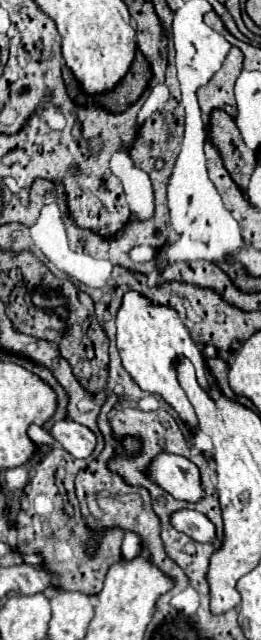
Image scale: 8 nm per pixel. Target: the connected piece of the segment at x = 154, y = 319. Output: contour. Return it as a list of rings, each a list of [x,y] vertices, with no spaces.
[[[128,290],[122,298],[122,306],[116,314],[116,328],[118,328],[116,344],[118,344],[118,350],[120,350],[122,366],[128,370],[132,380],[142,390],[152,392],[152,394],[160,394],[180,414],[180,418],[192,430],[196,430],[194,408],[192,408],[190,400],[186,398],[184,390],[180,388],[180,384],[176,380],[174,366],[176,366],[178,356],[186,356],[186,358],[192,360],[192,364],[196,366],[200,386],[206,388],[212,398],[218,398],[218,394],[216,394],[216,386],[214,386],[214,392],[212,392],[212,382],[206,376],[202,350],[192,340],[188,328],[184,328],[184,322],[180,320],[180,316],[176,316],[176,310],[168,308],[166,304],[156,304],[148,296],[140,294],[136,290]]]

